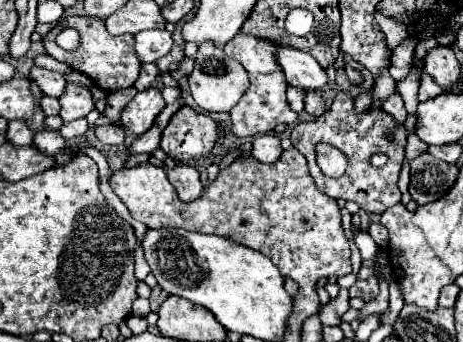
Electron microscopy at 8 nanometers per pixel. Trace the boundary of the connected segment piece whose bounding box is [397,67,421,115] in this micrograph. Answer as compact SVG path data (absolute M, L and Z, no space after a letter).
M413 67L411 73L409 73L409 77L397 85L397 91L401 93L401 97L403 97L403 101L405 101L405 109L407 109L407 113L411 113L411 115L417 113L417 105L419 105L419 101L417 101L419 77L421 77L421 71Z

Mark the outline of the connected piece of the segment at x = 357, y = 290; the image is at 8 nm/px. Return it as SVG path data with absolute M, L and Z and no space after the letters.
M375 275L369 277L369 279L365 279L365 281L363 279L357 279L355 285L349 289L349 295L351 297L361 297L363 301L375 299L377 293L379 293L379 281L377 281Z

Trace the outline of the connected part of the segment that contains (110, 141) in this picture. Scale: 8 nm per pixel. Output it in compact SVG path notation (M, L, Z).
M109 123L109 125L99 125L99 127L95 129L95 137L97 137L103 145L121 145L123 139L125 139L125 133L123 133L123 129L121 129L119 125Z

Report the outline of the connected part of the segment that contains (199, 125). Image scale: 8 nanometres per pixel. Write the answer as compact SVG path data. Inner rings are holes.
M183 105L169 121L161 137L161 149L177 163L203 159L217 141L217 125L205 115Z

